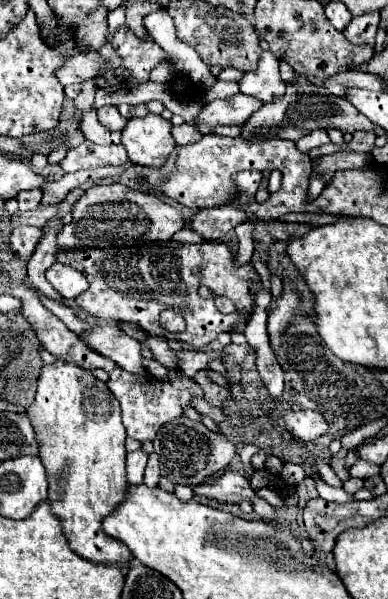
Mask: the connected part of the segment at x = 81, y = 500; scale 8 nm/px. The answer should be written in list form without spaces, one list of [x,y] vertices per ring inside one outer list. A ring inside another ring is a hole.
[[[58,360],[54,366],[44,366],[38,374],[38,390],[32,406],[28,408],[28,418],[36,432],[40,460],[48,476],[48,500],[52,504],[52,514],[60,520],[62,532],[68,540],[68,546],[82,558],[96,564],[118,566],[122,572],[128,572],[130,560],[134,558],[122,542],[108,536],[102,530],[102,518],[112,514],[128,494],[126,482],[126,430],[120,418],[120,404],[108,390],[106,382],[96,380],[88,370],[80,370],[68,362]]]

